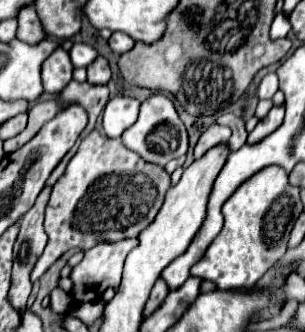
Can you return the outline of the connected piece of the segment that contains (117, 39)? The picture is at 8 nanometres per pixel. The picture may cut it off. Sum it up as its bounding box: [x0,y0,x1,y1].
[109,31,135,55]

